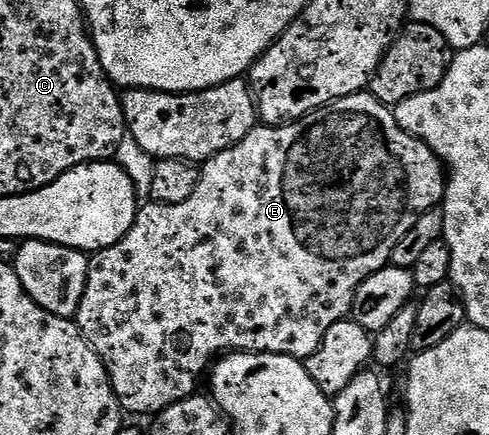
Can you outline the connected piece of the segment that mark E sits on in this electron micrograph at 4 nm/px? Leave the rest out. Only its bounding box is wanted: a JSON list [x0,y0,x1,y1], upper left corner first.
[73,92,447,416]

